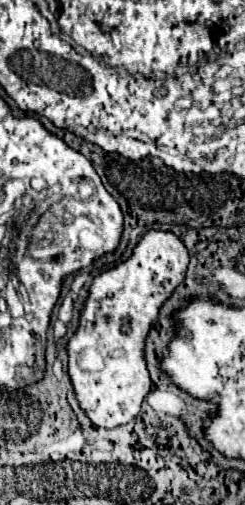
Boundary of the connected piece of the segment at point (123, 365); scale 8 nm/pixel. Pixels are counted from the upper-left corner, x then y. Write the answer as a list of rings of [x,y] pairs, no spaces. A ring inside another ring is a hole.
[[[147,232],[131,258],[93,280],[79,318],[79,330],[67,344],[69,376],[85,414],[95,426],[113,428],[131,422],[151,390],[145,362],[145,338],[159,308],[183,282],[189,264],[185,244],[171,232]]]

